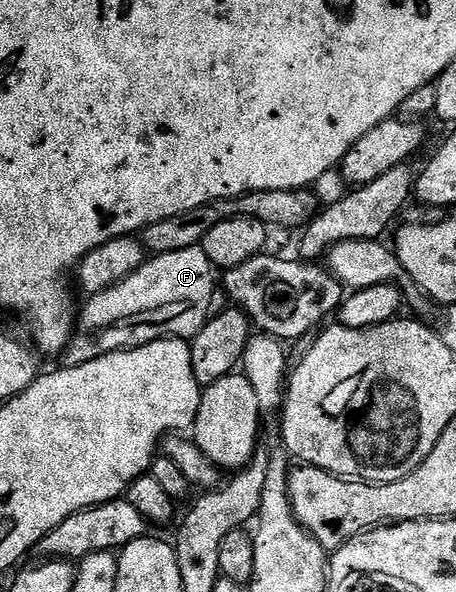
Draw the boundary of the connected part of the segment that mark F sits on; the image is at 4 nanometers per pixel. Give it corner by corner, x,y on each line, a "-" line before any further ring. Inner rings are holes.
192,246
191,248
183,248
183,252
167,252
166,254
159,254
150,257
144,262
135,272
131,272
131,276
127,276
127,280
123,280
119,284
107,287
103,292
92,295
88,299
86,306
82,305
79,310
79,317
75,323
73,331
73,339
63,351
63,362
66,366
78,366
79,364
87,364
91,360
99,360
99,356
107,356
116,350
130,350
136,346
142,346
148,342
154,342
160,338
184,338
191,340
196,334
205,327
205,323
211,317
213,306
213,274
215,275
215,268
211,264
211,260
207,260
207,252
203,252
200,246

